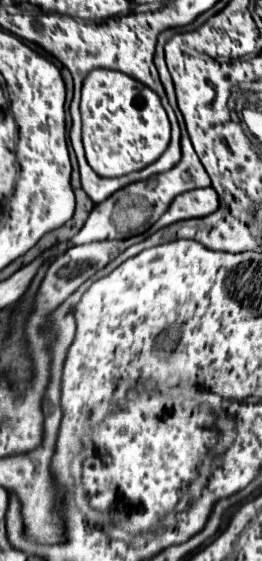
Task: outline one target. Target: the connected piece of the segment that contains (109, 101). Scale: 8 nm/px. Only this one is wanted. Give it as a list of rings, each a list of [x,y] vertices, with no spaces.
[[[92,70],[82,86],[82,144],[88,164],[108,178],[124,176],[156,162],[170,142],[170,122],[160,98],[138,80],[114,70]]]

